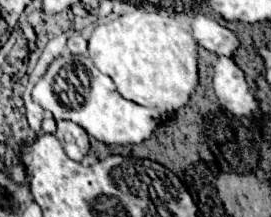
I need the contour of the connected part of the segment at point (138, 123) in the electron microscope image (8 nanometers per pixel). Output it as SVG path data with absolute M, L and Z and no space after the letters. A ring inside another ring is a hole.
M53 61L49 65L47 73L33 87L33 91L31 91L33 101L37 101L43 109L51 111L55 119L69 119L69 121L81 125L93 139L97 139L105 145L131 145L131 143L143 143L145 139L149 139L159 123L157 111L141 107L141 105L121 97L115 89L115 83L111 81L111 77L101 73L95 65L87 63L85 73L87 73L89 85L87 87L73 85L67 69L63 75L61 69L55 69L55 61Z

